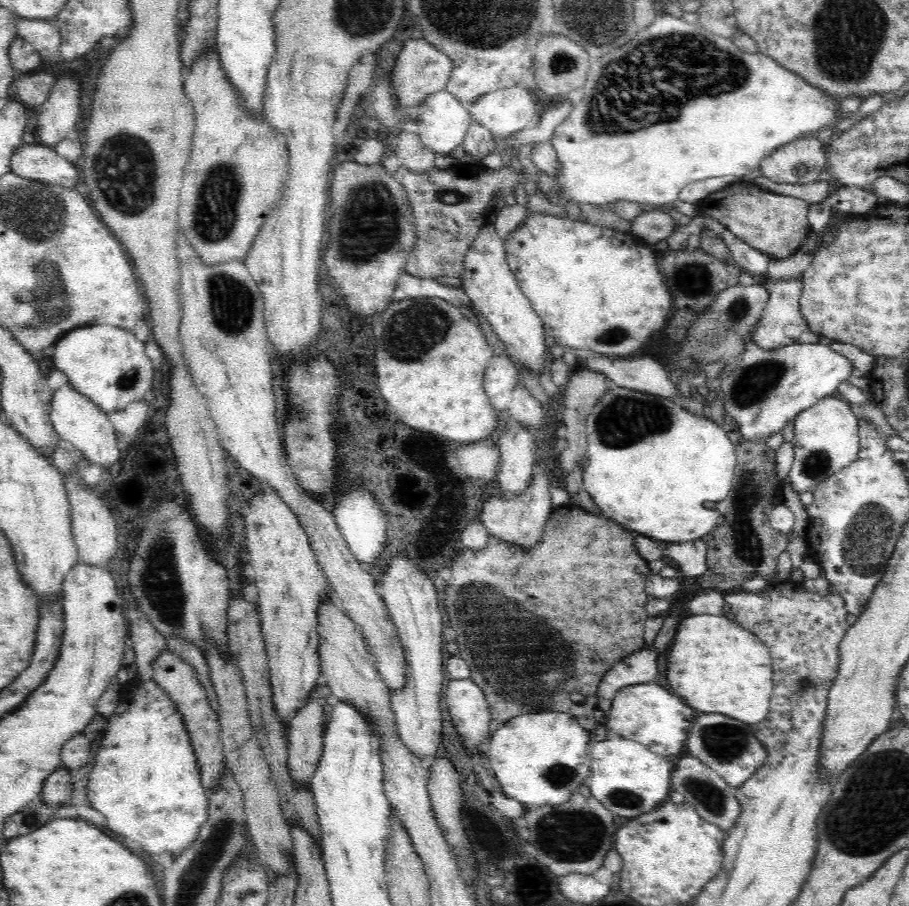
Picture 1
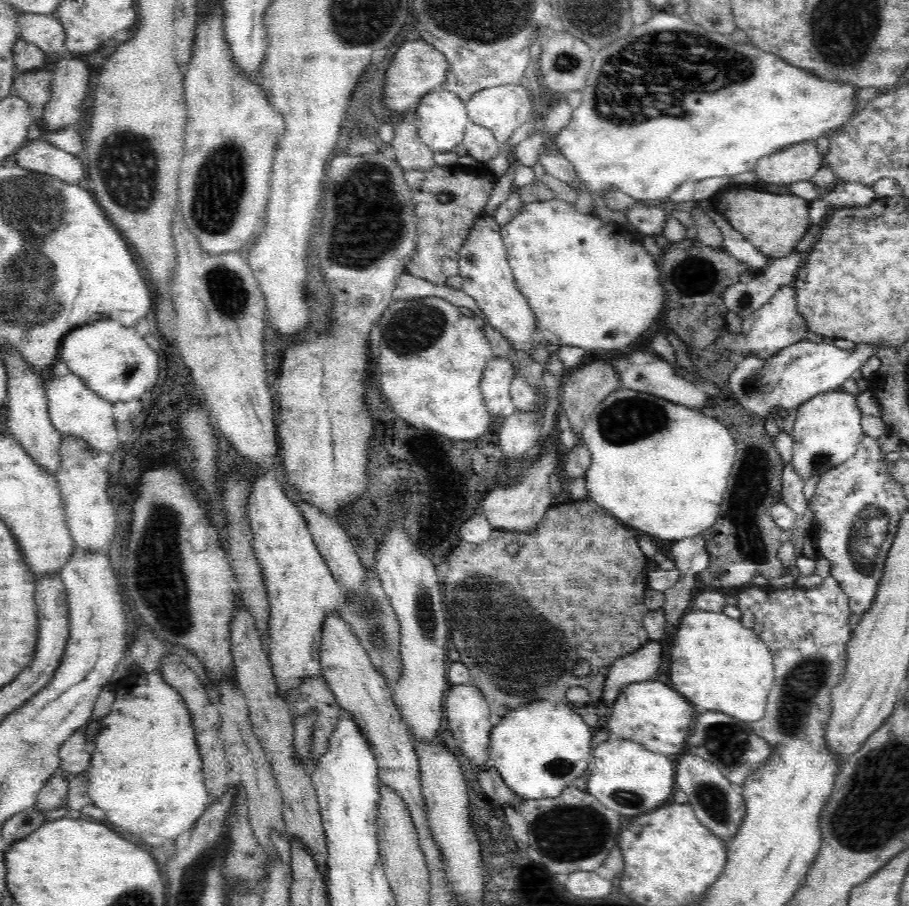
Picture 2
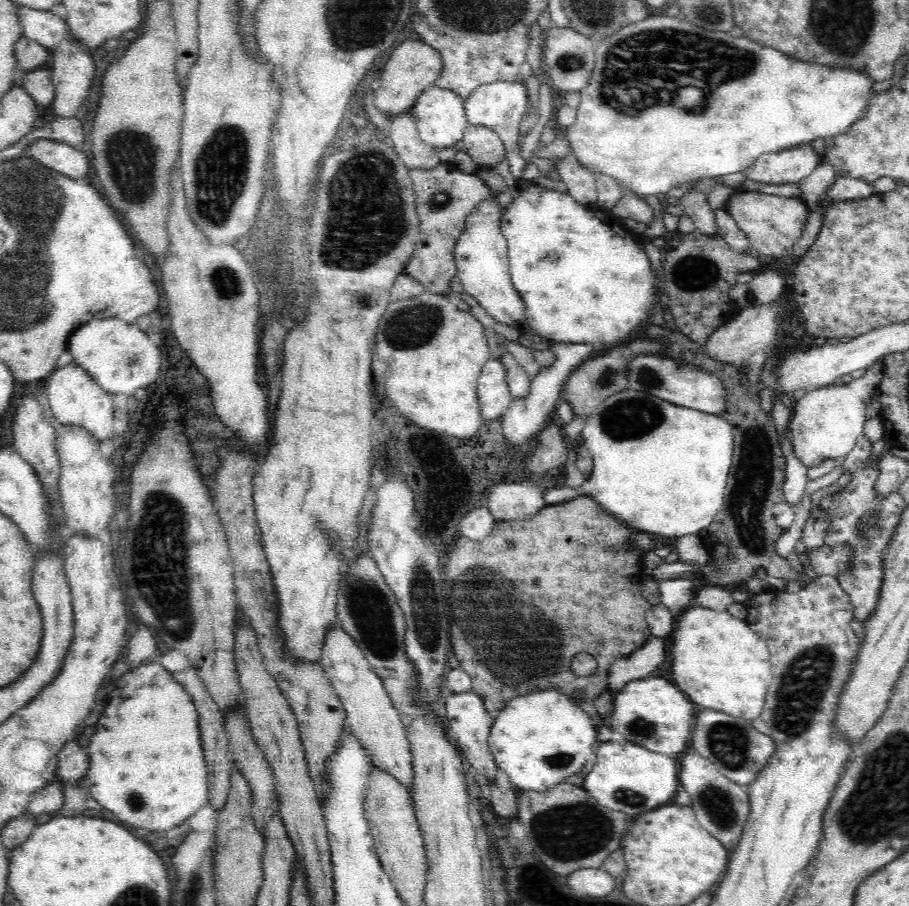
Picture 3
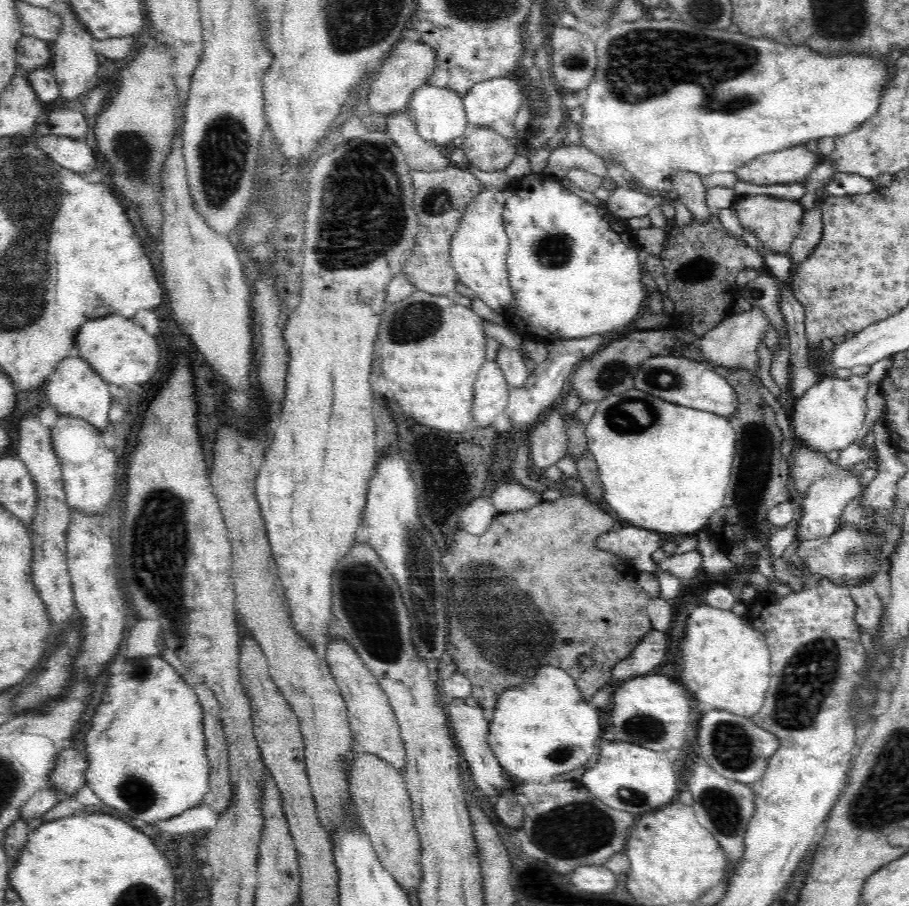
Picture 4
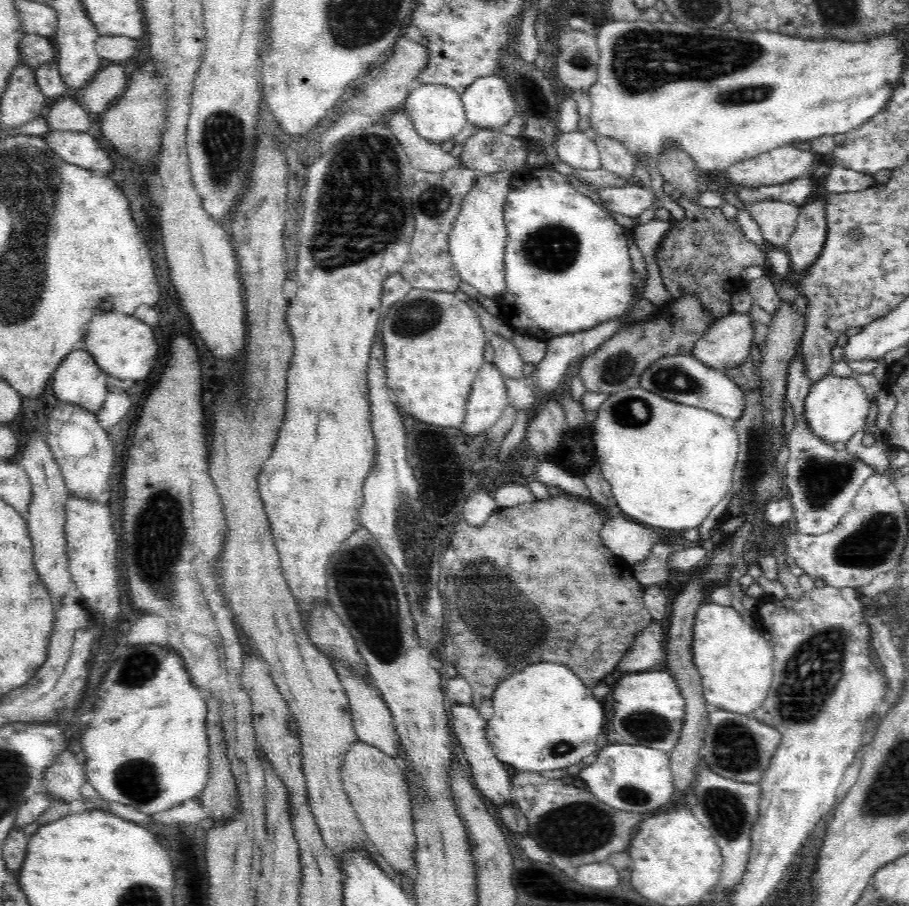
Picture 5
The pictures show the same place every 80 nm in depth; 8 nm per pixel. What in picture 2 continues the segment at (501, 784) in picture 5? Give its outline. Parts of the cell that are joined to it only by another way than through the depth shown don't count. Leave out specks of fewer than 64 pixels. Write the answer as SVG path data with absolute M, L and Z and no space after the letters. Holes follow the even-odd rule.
M472 683L449 684L445 698L446 711L444 714L447 714L448 720L450 720L450 728L456 738L456 746L464 752L464 756L468 756L474 764L478 764L478 768L486 770L488 763L491 763L489 738L493 725L488 720L490 710L488 710L488 704L482 696L482 691L478 690Z

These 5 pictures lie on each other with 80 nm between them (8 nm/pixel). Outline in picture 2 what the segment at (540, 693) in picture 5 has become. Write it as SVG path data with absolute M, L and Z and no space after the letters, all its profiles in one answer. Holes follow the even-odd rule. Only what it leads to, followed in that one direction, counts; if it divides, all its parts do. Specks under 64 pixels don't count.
M536 700L532 704L520 706L518 710L510 710L494 725L489 738L489 757L498 775L510 790L524 800L539 800L544 798L559 798L566 788L574 786L578 778L582 778L586 766L591 767L590 759L594 742L592 742L592 727L586 726L580 714L557 700Z

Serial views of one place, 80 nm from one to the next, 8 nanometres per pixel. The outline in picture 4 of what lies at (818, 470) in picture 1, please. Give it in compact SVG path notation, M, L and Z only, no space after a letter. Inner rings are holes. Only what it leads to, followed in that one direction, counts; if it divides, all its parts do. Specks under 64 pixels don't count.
M887 357L871 365L870 370L862 376L852 375L848 379L828 376L820 379L794 401L790 413L793 440L824 454L832 450L842 451L850 444L854 444L864 424L865 414L868 412L866 396L868 396L870 384L874 382L880 384L891 366L892 358Z

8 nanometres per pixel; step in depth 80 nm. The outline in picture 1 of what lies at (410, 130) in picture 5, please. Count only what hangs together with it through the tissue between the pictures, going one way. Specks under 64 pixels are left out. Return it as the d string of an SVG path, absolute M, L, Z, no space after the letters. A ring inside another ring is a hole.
M406 130L398 132L394 153L401 164L412 172L422 172L435 168L436 153L428 148L419 135Z

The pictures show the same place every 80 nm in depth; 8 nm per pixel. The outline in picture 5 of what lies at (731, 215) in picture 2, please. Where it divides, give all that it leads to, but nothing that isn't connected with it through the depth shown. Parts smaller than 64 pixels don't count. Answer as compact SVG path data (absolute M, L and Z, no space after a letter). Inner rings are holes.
M755 200L748 204L744 203L744 210L750 214L750 218L758 224L763 238L766 240L768 247L776 249L785 249L792 232L796 230L796 220L798 218L798 205L785 203L782 201Z

